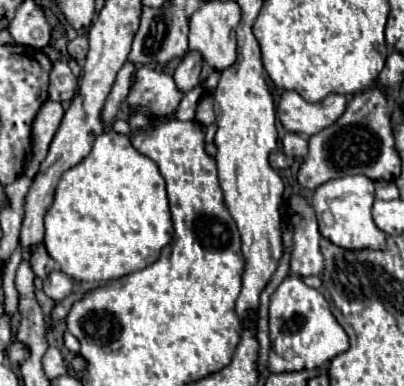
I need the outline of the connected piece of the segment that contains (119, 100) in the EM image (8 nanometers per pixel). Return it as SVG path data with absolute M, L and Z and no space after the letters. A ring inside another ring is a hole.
M126 61L124 67L118 71L114 87L112 87L112 91L110 91L110 95L108 95L106 103L104 103L104 109L102 109L102 121L104 121L106 127L112 127L120 105L126 101L126 97L130 93L130 87L132 87L134 71L136 71L136 67L130 61Z

